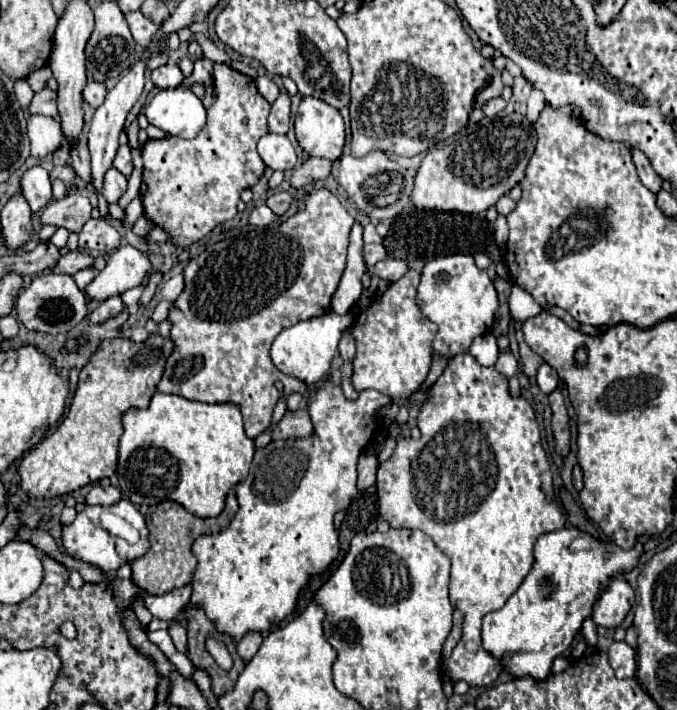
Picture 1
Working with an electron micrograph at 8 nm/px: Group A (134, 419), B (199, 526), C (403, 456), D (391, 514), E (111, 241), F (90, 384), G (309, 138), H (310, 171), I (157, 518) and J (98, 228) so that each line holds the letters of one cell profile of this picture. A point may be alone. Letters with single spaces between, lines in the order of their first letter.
A
B I
C D
E J
F
G
H

